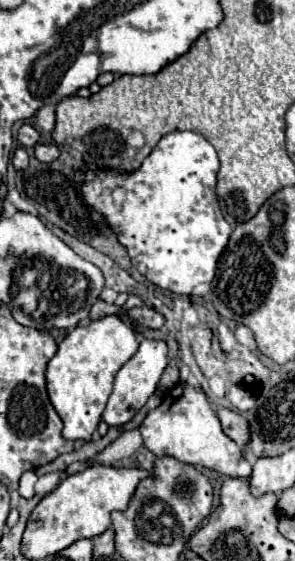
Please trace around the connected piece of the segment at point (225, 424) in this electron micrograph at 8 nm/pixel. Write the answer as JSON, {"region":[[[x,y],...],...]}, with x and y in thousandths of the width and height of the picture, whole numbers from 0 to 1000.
{"region":[[[739,725],[732,733],[739,733],[759,772],[780,783],[793,783],[814,797],[834,797],[841,793],[841,747],[827,740],[814,740],[814,736],[773,733],[766,725]]]}

